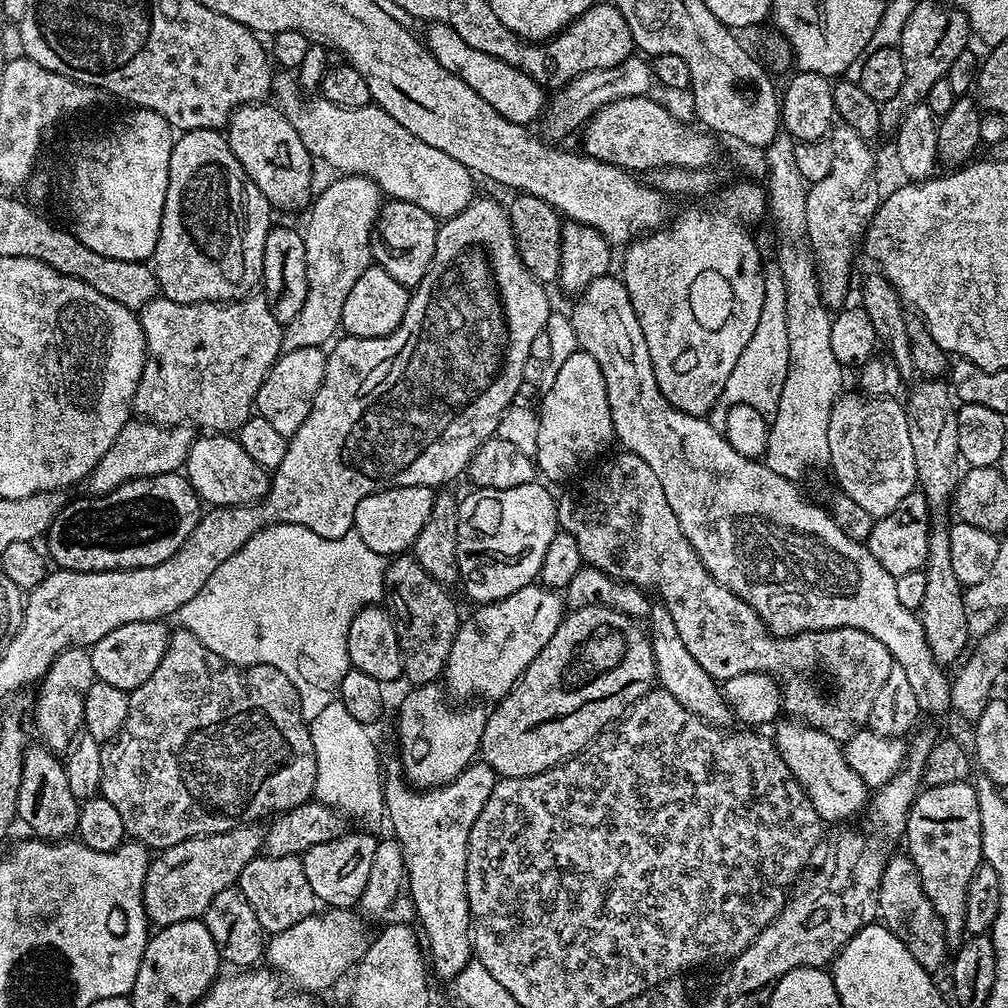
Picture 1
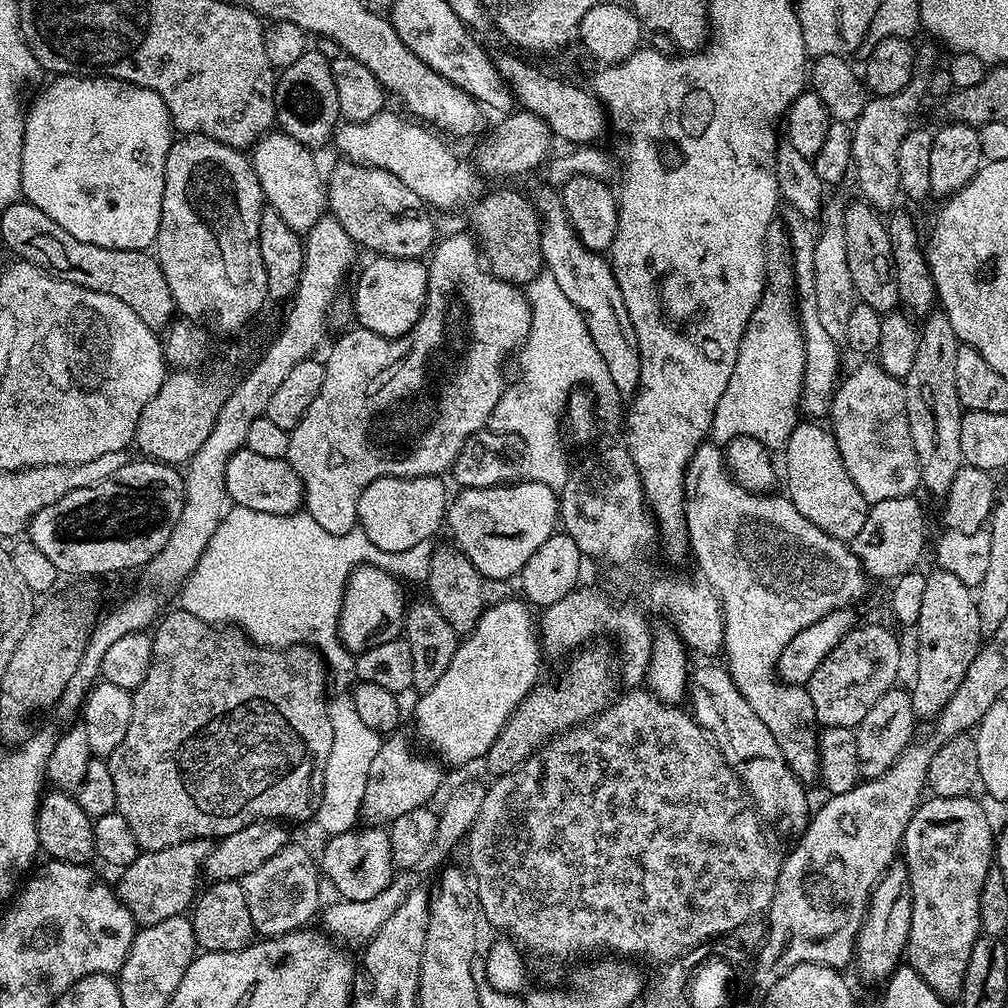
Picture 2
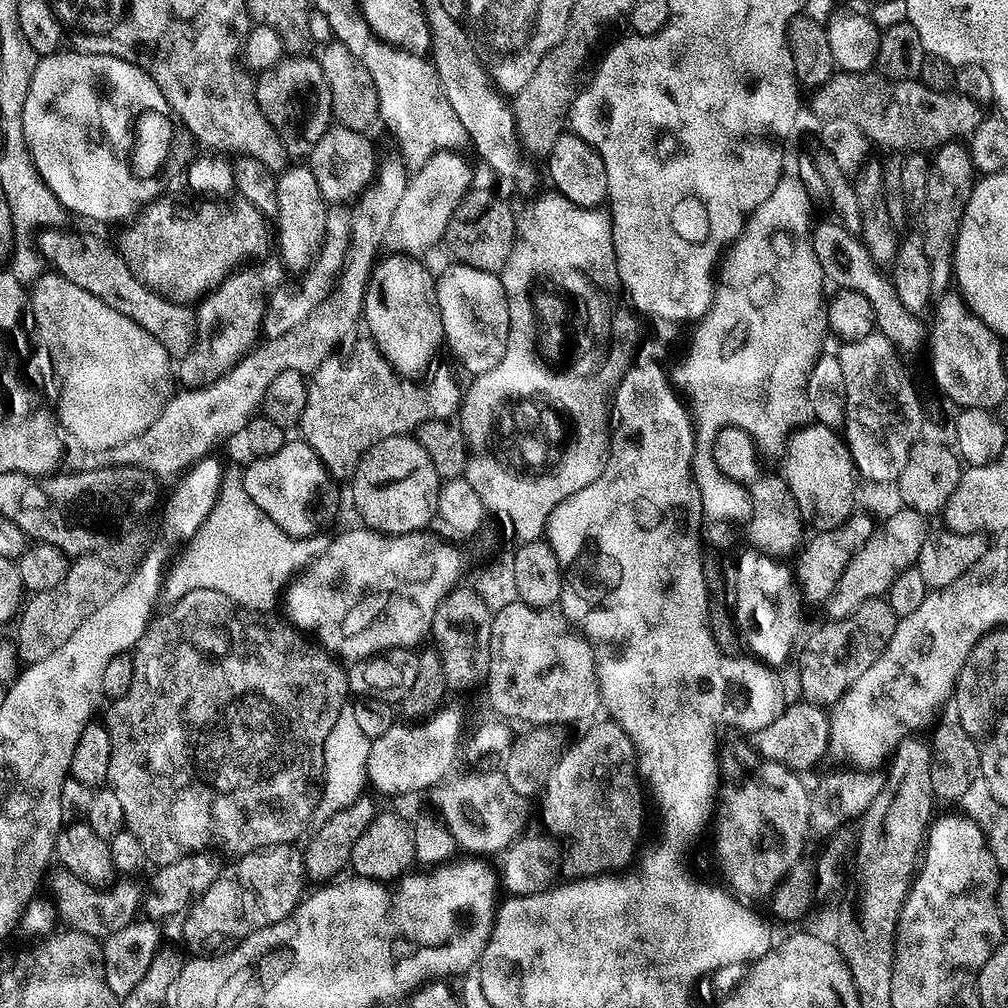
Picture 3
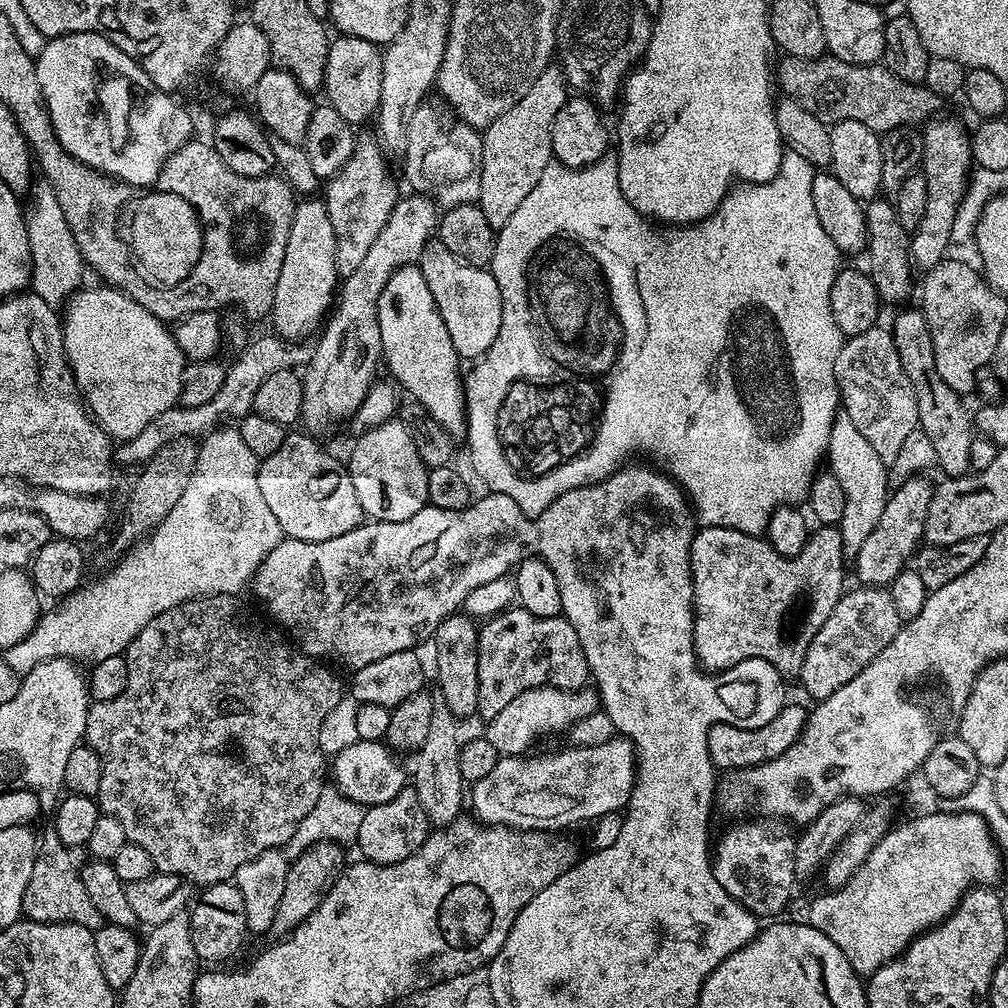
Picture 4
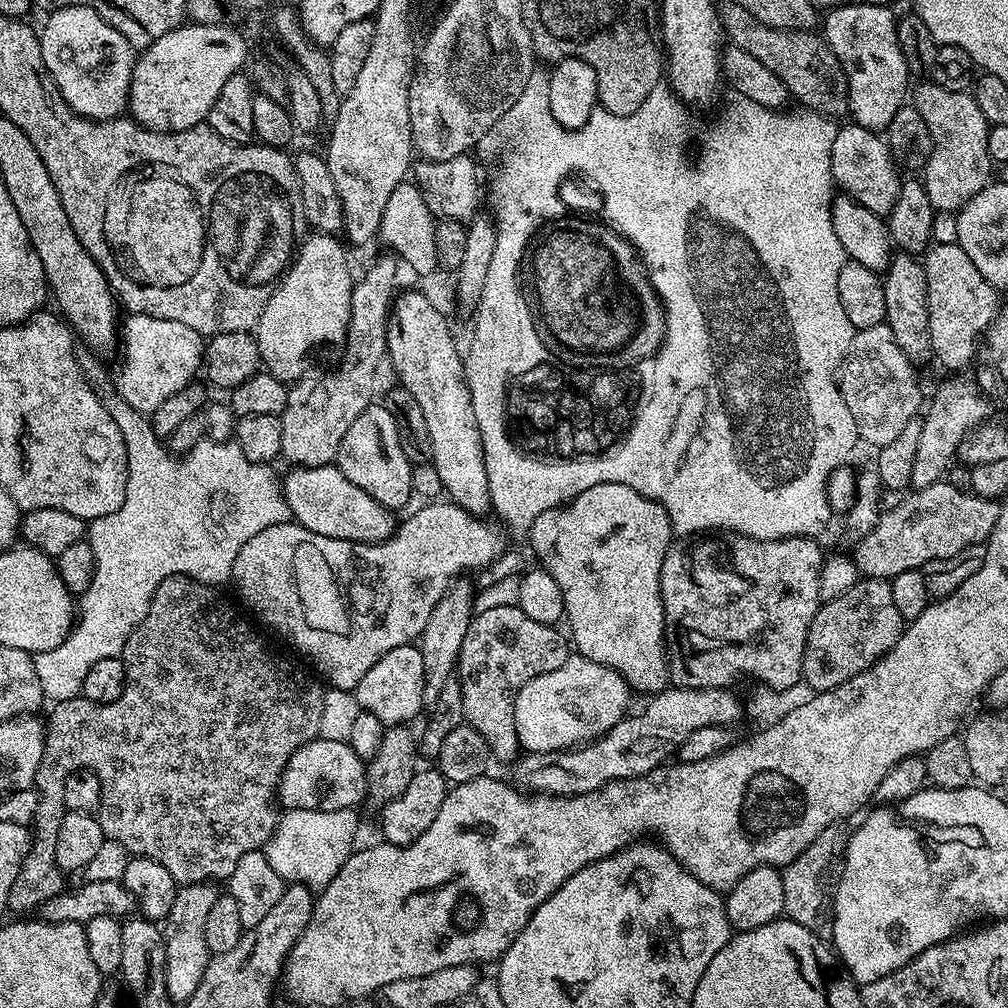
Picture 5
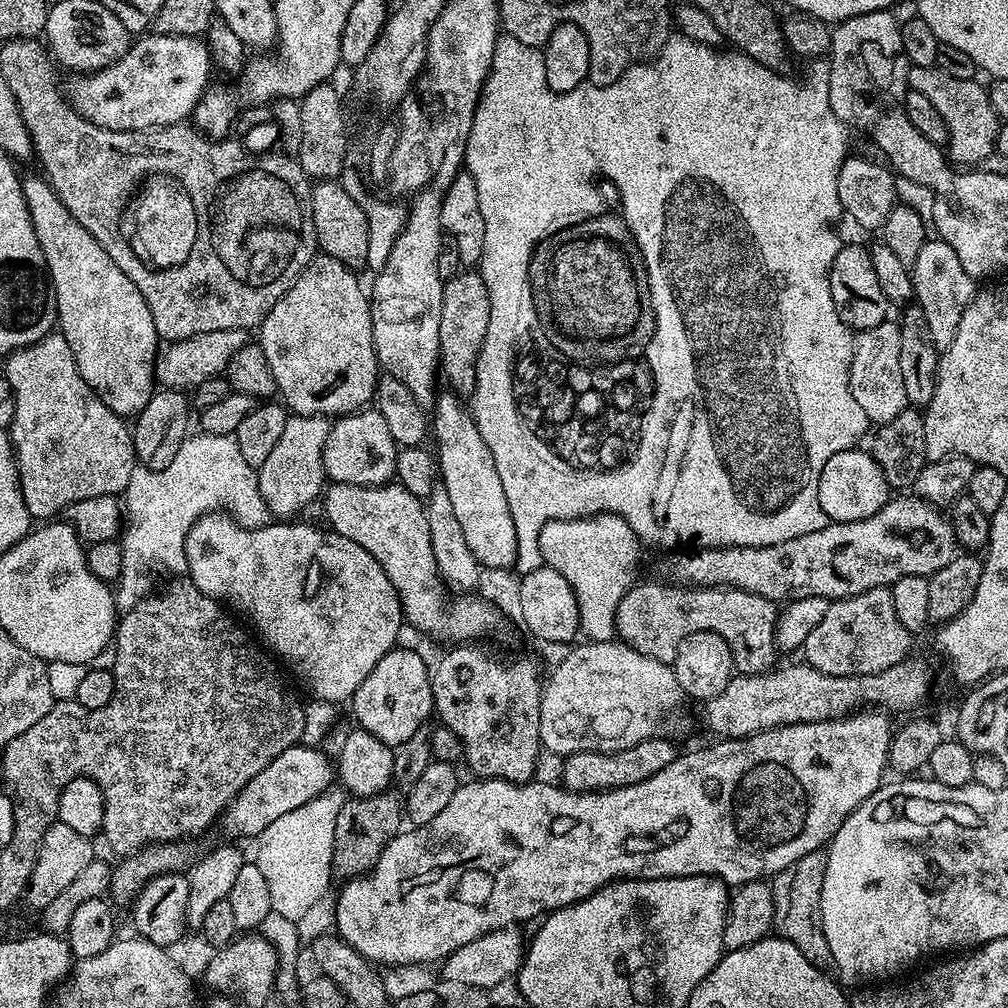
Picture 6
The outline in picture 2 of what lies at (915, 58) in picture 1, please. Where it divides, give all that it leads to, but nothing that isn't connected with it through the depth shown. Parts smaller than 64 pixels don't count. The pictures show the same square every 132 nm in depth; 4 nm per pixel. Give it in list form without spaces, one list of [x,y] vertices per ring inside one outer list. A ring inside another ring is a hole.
[[[931,43],[919,45],[916,53],[916,66],[917,70],[912,73],[910,82],[898,94],[893,96],[877,96],[869,99],[865,103],[862,114],[857,118],[854,127],[852,128],[852,167],[851,171],[856,174],[856,184],[860,187],[860,192],[865,201],[871,204],[877,210],[889,210],[897,207],[896,199],[901,199],[902,193],[900,190],[900,183],[898,182],[898,146],[902,146],[902,138],[906,138],[906,134],[911,132],[914,127],[912,115],[920,108],[920,96],[922,98],[928,96],[928,78],[929,73],[923,72],[923,68],[932,70],[937,67],[936,52],[931,48]]]

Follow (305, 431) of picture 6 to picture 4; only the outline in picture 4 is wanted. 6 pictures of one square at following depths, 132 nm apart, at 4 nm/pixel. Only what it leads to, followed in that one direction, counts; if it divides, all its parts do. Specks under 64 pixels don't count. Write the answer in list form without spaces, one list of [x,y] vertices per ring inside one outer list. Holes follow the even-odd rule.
[[[401,195],[397,199],[386,226],[382,226],[382,234],[374,238],[374,246],[370,246],[366,258],[358,265],[358,270],[354,270],[354,274],[343,277],[338,288],[338,299],[335,301],[334,311],[327,317],[319,333],[320,342],[315,343],[312,357],[302,368],[304,389],[300,420],[309,433],[320,434],[316,432],[324,432],[327,428],[342,423],[343,420],[344,423],[351,421],[377,379],[376,367],[381,367],[382,364],[382,334],[378,330],[378,298],[382,294],[382,288],[386,286],[386,282],[390,282],[390,274],[394,274],[394,270],[419,261],[425,246],[429,240],[433,239],[438,228],[437,205],[427,196],[407,195]]]

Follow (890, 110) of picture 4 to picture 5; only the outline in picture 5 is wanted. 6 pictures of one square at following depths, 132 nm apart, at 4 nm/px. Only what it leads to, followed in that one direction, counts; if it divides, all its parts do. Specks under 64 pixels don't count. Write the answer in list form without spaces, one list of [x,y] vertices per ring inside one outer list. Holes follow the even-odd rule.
[[[734,2],[721,3],[718,8],[718,19],[724,26],[727,39],[737,44],[746,54],[754,54],[770,74],[782,78],[789,97],[797,100],[797,105],[807,111],[818,112],[829,118],[843,117],[848,110],[848,75],[842,70],[838,58],[830,51],[827,43],[812,30],[782,30],[758,22],[750,10],[742,10]]]

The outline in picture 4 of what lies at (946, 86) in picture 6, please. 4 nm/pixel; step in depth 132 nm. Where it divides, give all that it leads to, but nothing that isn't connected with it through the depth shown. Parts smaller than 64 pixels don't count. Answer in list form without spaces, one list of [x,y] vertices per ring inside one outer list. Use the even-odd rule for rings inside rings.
[[[933,119],[923,125],[924,159],[922,174],[926,178],[926,214],[922,214],[922,222],[910,233],[912,241],[912,262],[917,269],[927,270],[938,266],[941,260],[949,255],[948,248],[952,244],[954,230],[954,214],[965,192],[968,191],[970,173],[974,168],[972,158],[972,142],[969,129],[964,129],[956,120]]]

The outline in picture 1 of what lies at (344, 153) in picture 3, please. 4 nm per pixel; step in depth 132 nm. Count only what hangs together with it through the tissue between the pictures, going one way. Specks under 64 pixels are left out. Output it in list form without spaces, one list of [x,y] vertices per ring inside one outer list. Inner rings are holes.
[[[389,199],[381,207],[374,229],[372,241],[372,259],[379,267],[393,276],[405,288],[412,290],[422,282],[430,262],[434,258],[436,229],[438,220],[422,210],[421,206],[408,201]]]

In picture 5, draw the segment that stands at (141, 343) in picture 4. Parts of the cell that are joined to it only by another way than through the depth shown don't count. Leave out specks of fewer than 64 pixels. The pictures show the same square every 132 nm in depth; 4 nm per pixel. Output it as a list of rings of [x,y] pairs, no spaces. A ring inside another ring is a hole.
[[[135,314],[127,318],[122,324],[124,361],[120,364],[120,373],[114,376],[116,392],[134,410],[151,414],[170,394],[178,394],[178,390],[197,379],[196,371],[201,371],[204,362],[206,340],[198,330],[190,330],[190,326],[182,322]]]

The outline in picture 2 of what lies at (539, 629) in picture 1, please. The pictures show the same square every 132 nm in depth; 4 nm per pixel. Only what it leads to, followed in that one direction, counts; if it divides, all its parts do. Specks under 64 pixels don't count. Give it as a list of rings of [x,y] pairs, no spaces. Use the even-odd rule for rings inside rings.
[[[520,598],[489,603],[474,630],[457,643],[446,674],[419,697],[416,732],[445,765],[483,761],[490,746],[494,746],[494,738],[507,728],[508,721],[517,715],[516,707],[535,686],[540,676],[542,645],[531,611]]]

